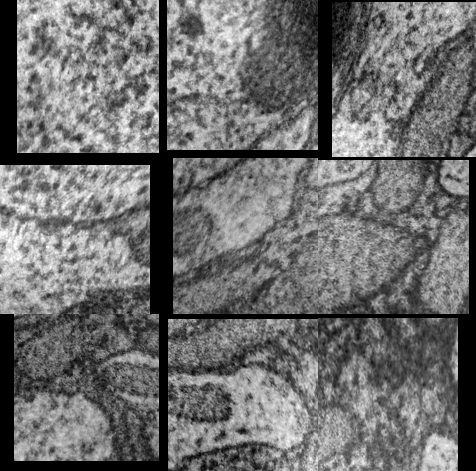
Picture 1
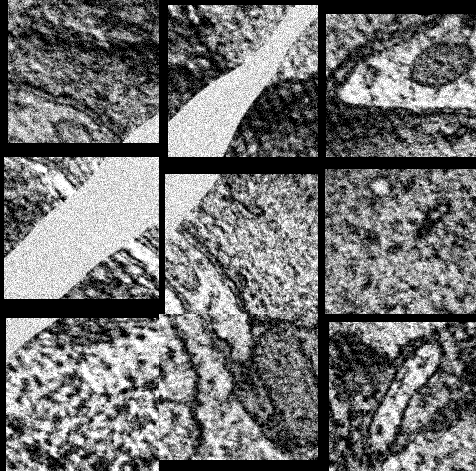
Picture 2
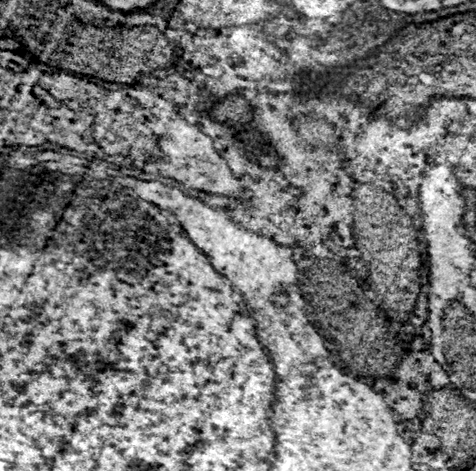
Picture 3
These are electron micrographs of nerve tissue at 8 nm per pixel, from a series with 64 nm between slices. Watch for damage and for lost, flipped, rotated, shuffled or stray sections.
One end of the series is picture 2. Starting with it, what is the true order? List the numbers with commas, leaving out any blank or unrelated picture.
2, 3, 1

